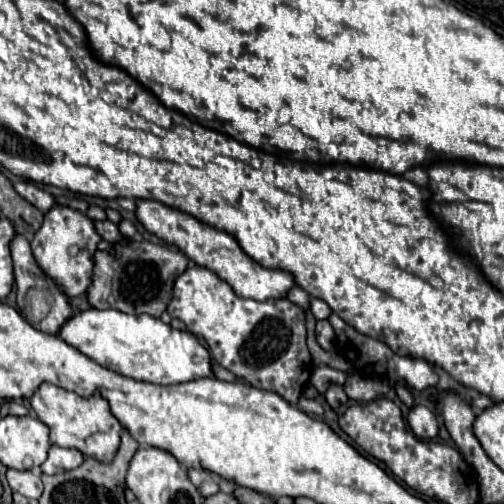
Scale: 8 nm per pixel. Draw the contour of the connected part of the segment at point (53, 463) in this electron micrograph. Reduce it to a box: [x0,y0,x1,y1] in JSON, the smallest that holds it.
[42,446,84,474]

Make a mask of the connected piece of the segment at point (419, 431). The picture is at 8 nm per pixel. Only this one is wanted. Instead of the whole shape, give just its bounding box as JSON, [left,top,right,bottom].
[408,406,438,440]

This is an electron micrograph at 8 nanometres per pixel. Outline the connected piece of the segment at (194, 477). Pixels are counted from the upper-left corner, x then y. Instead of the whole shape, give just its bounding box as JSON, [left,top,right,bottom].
[188,468,218,496]

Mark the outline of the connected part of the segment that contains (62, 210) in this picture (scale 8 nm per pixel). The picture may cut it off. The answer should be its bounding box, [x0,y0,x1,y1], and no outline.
[32,204,100,296]

